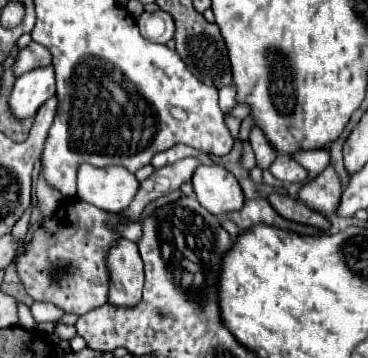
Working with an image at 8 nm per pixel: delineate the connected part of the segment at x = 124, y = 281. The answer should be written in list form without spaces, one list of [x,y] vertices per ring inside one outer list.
[[[120,239],[108,255],[108,267],[112,271],[108,301],[114,305],[136,305],[144,287],[144,269],[138,245],[128,239]]]

